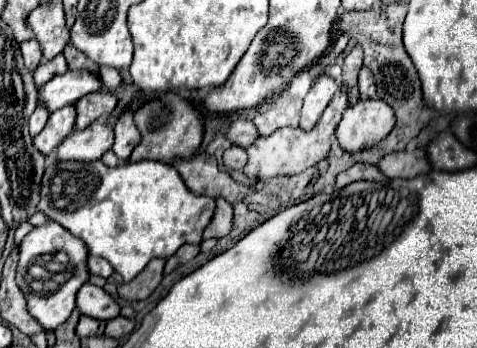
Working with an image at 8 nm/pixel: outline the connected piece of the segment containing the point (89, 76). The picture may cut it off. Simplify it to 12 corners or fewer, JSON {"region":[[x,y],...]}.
{"region":[[86,69],[50,79],[38,101],[50,111],[100,91],[102,79]]}

